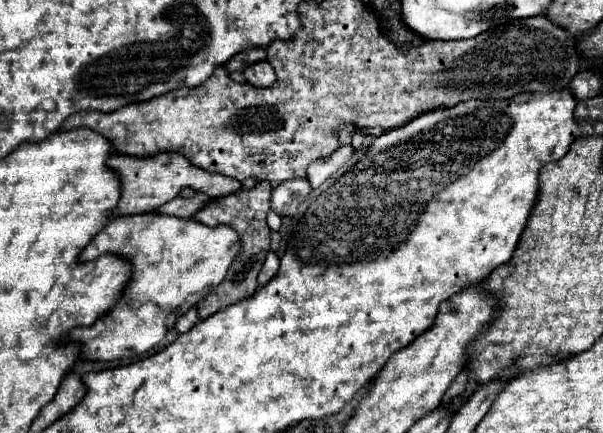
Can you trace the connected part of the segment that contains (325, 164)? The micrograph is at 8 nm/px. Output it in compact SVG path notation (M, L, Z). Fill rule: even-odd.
M348 144L348 146L340 146L334 154L322 158L322 160L316 160L314 164L308 166L308 182L312 184L312 188L320 188L326 180L330 180L336 170L340 170L350 158L354 156L354 148Z

